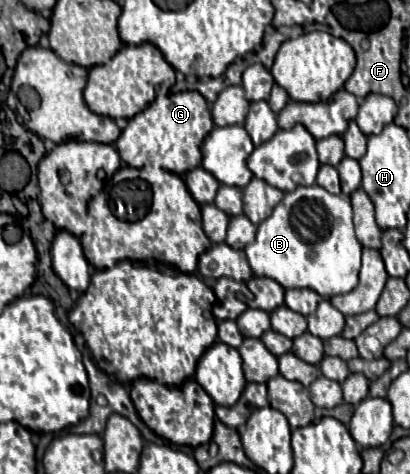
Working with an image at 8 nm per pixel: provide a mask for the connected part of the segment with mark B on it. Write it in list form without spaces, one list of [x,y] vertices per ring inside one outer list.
[[[320,185],[296,187],[294,191],[286,193],[284,199],[274,207],[270,217],[266,217],[262,223],[258,223],[256,239],[244,251],[246,251],[248,263],[254,271],[254,275],[270,277],[270,279],[278,281],[284,289],[308,287],[308,289],[314,289],[316,293],[320,293],[322,297],[332,297],[338,293],[352,291],[358,283],[362,245],[354,235],[350,201],[342,199],[340,195],[328,193]]]

